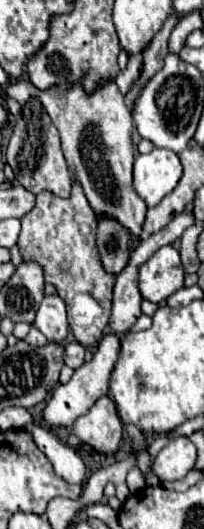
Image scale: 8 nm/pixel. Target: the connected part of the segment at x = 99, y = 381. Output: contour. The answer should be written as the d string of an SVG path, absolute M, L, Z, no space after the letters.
M107 334L103 336L103 340L97 346L97 352L93 354L93 360L89 364L79 366L73 376L69 378L69 382L65 384L57 384L51 392L51 398L47 400L45 408L43 408L43 420L51 430L57 428L67 428L71 426L79 416L87 414L87 410L95 404L95 400L99 400L99 396L107 394L107 380L111 378L111 368L115 368L115 360L119 356L119 336L117 334Z

